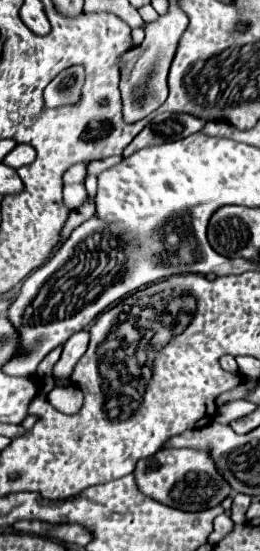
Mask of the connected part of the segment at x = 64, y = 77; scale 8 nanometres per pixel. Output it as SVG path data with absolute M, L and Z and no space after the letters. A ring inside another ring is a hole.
M73 65L63 69L47 87L45 87L45 105L69 105L79 99L79 91L85 83L85 69L83 65Z

